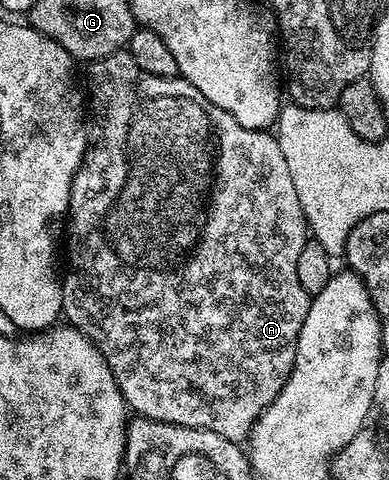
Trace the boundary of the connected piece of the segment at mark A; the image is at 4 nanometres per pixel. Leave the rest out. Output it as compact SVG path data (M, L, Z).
M126 49L92 62L89 69L89 115L95 118L95 131L93 127L93 138L71 186L71 273L66 290L70 326L83 332L103 354L103 360L109 365L128 408L138 416L175 426L211 430L231 440L246 440L263 411L281 393L294 369L295 346L312 300L297 275L298 254L309 240L307 219L294 191L293 181L288 178L281 145L276 136L266 130L245 129L245 125L225 113L225 109L217 109L209 97L201 94L186 79L162 79L153 77L153 73L145 73L145 69L133 61L130 51Z

